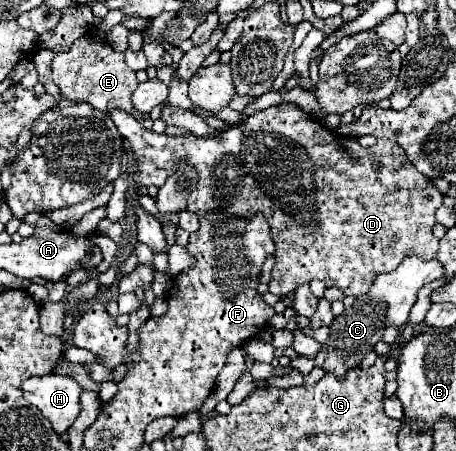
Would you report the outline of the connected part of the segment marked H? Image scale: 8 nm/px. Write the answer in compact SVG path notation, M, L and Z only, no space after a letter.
M60 374L34 376L22 382L22 390L24 398L52 422L56 434L64 434L82 410L82 388L76 384L74 378Z

